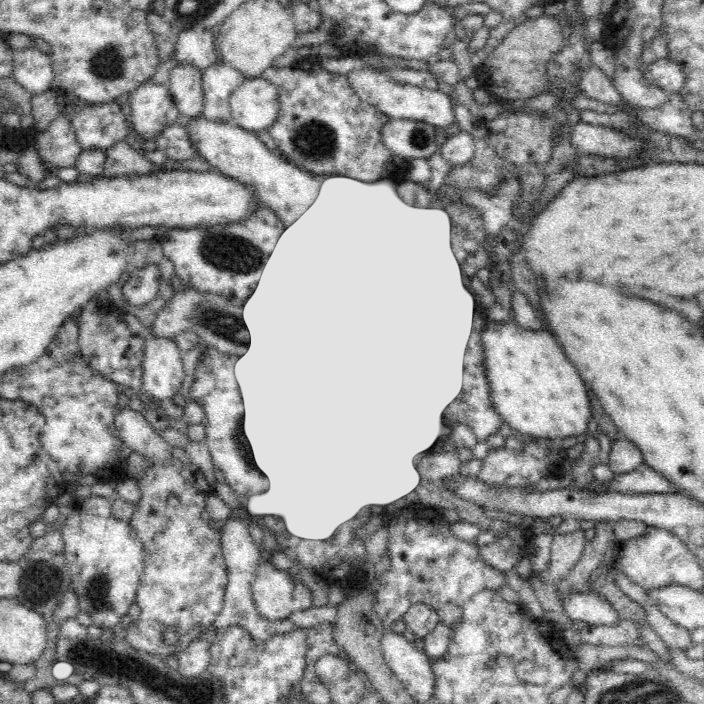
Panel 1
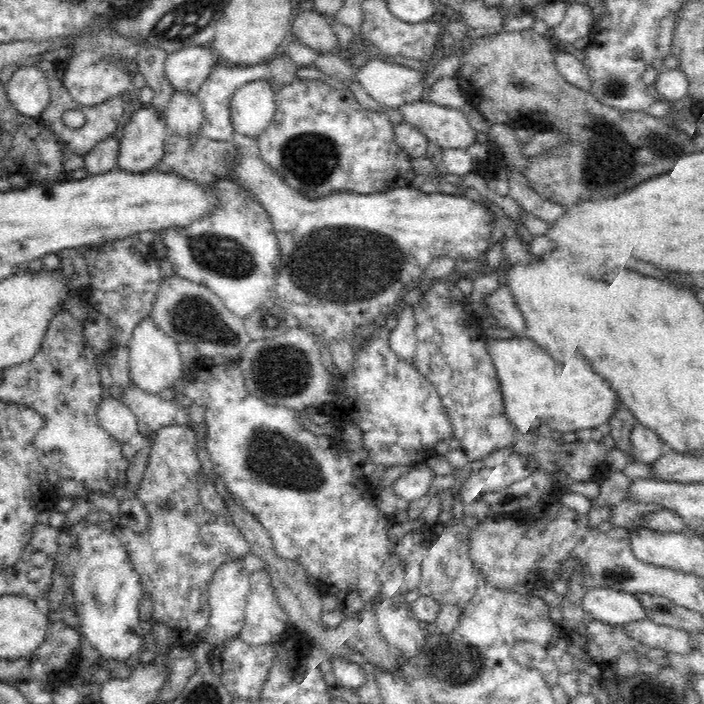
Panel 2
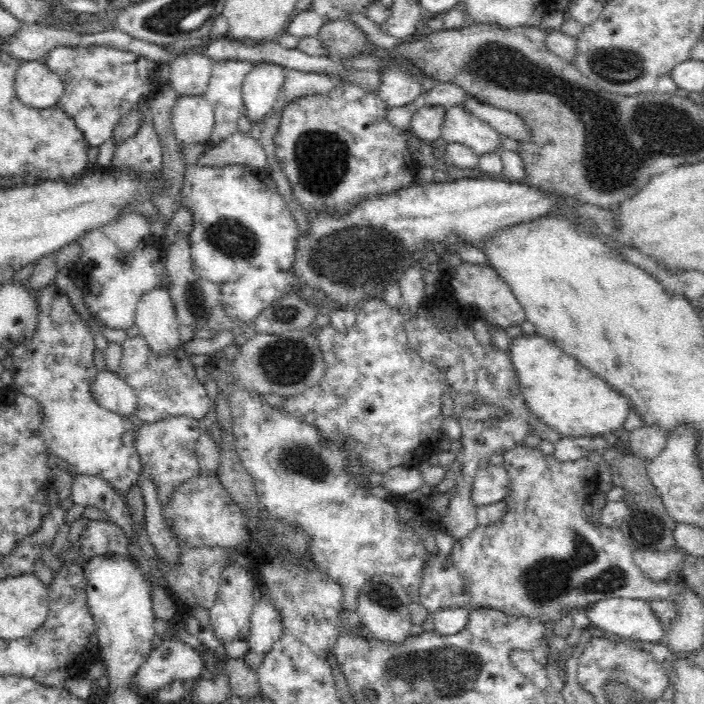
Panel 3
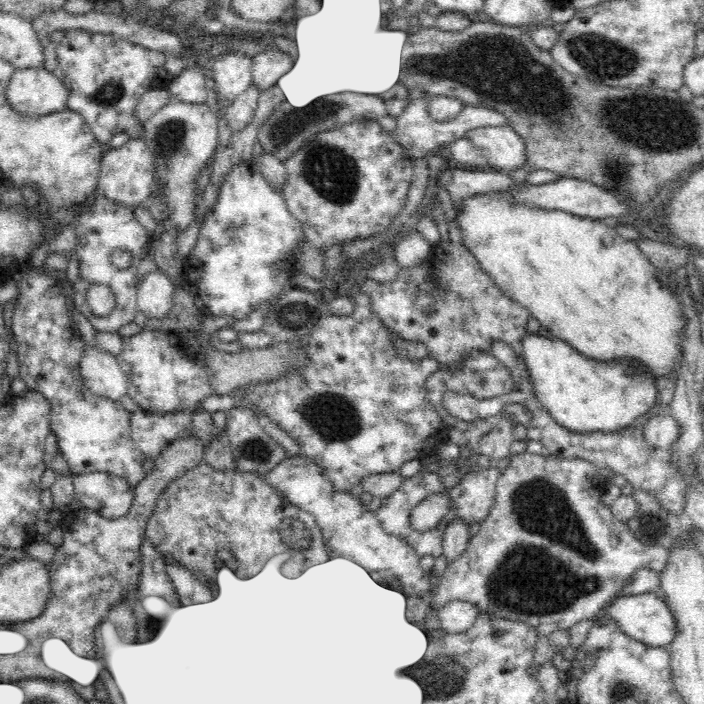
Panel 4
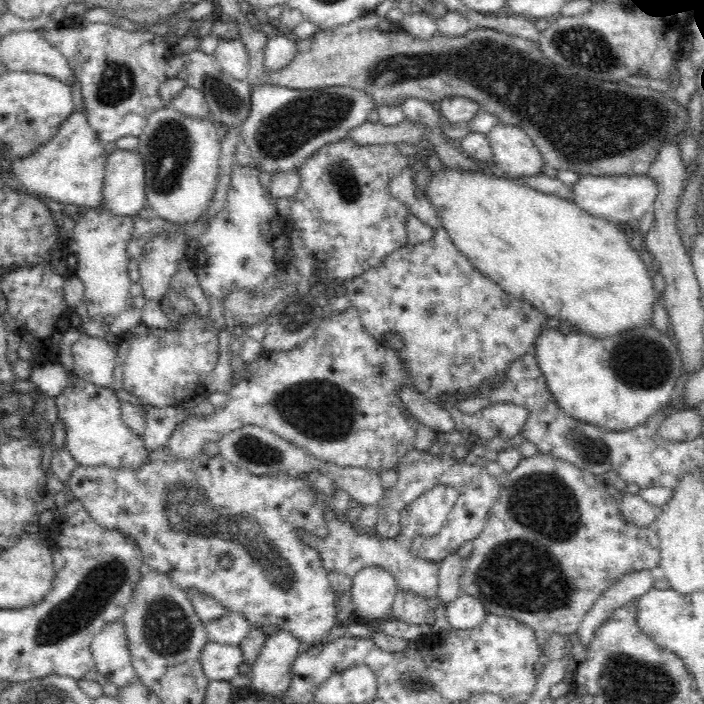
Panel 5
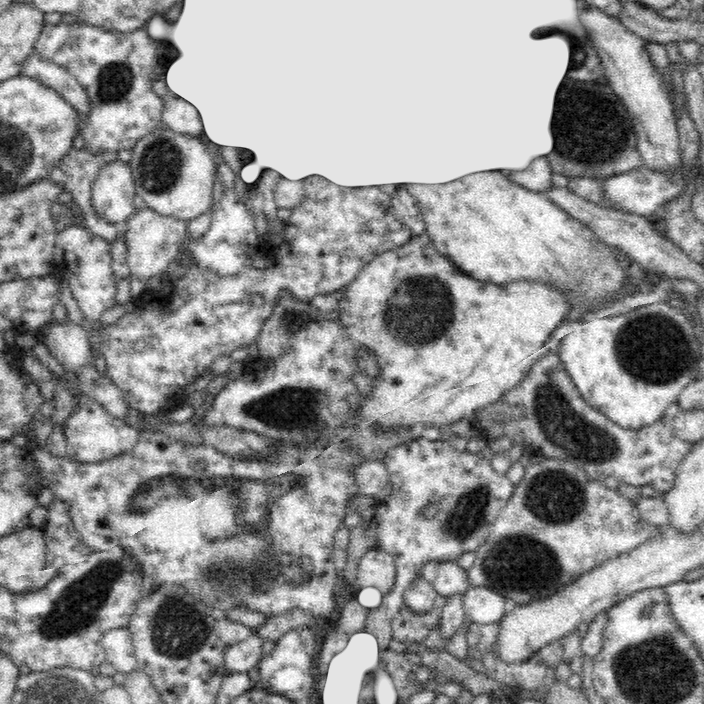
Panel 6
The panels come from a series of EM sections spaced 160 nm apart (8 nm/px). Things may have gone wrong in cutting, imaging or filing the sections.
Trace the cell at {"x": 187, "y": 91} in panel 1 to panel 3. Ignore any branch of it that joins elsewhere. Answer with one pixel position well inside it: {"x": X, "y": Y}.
{"x": 193, "y": 119}

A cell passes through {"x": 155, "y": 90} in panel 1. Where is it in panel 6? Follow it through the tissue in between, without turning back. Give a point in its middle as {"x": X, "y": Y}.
{"x": 113, "y": 190}

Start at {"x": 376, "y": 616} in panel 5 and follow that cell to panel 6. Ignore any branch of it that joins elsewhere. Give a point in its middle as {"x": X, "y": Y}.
{"x": 376, "y": 573}

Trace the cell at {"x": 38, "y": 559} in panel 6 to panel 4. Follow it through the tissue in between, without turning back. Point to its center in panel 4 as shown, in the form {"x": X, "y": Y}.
{"x": 18, "y": 593}

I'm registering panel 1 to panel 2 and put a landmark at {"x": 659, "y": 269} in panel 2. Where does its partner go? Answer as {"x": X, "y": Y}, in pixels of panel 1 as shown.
{"x": 653, "y": 278}

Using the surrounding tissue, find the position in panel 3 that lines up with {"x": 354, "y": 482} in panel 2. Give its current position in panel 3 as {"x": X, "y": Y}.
{"x": 360, "y": 473}

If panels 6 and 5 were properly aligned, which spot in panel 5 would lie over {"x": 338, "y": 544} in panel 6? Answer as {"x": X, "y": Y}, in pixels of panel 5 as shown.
{"x": 329, "y": 548}

